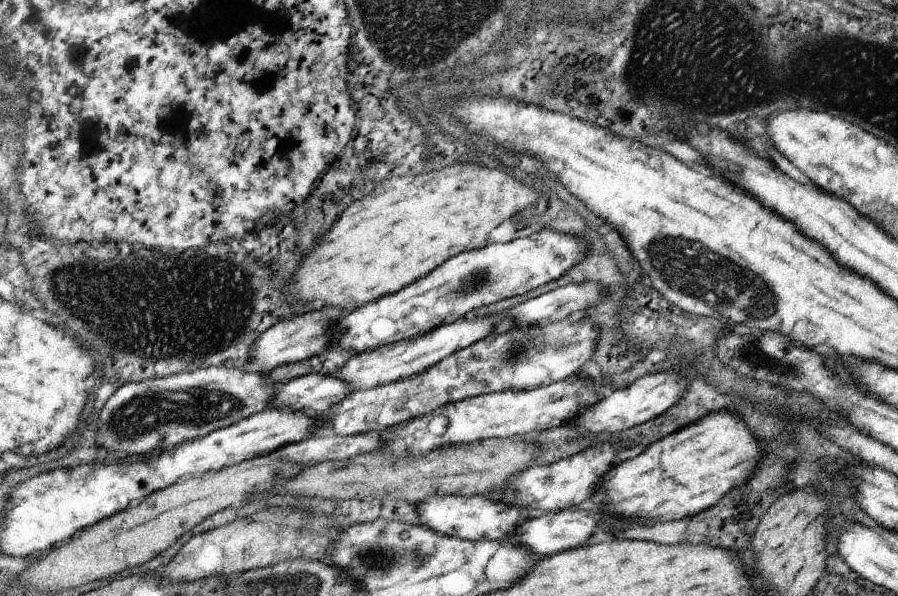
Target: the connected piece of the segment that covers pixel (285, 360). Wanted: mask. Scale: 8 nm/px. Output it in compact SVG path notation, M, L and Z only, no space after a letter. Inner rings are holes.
M323 306L320 310L311 310L301 316L294 316L289 320L273 324L259 336L259 339L255 340L253 348L249 350L249 370L265 375L277 366L289 364L289 362L293 364L311 356L317 356L331 342L333 338L331 330L343 314L344 312L337 308Z

